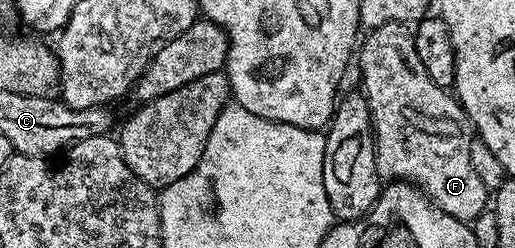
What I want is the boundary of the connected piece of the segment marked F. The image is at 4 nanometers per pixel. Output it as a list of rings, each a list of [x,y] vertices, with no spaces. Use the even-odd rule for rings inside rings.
[[[393,23],[391,25],[383,25],[377,29],[371,30],[367,34],[368,37],[363,38],[362,44],[358,49],[358,65],[360,61],[360,77],[364,80],[362,92],[369,103],[369,113],[372,116],[372,129],[376,132],[376,172],[380,174],[385,182],[391,183],[394,181],[406,181],[421,189],[429,199],[442,211],[446,211],[450,215],[454,215],[460,221],[472,223],[477,216],[484,210],[487,210],[490,205],[490,190],[483,185],[482,180],[474,171],[473,164],[470,163],[470,143],[474,138],[474,126],[472,120],[464,113],[463,107],[455,96],[447,88],[439,86],[430,79],[426,68],[422,65],[421,59],[418,59],[413,30],[404,23]]]

